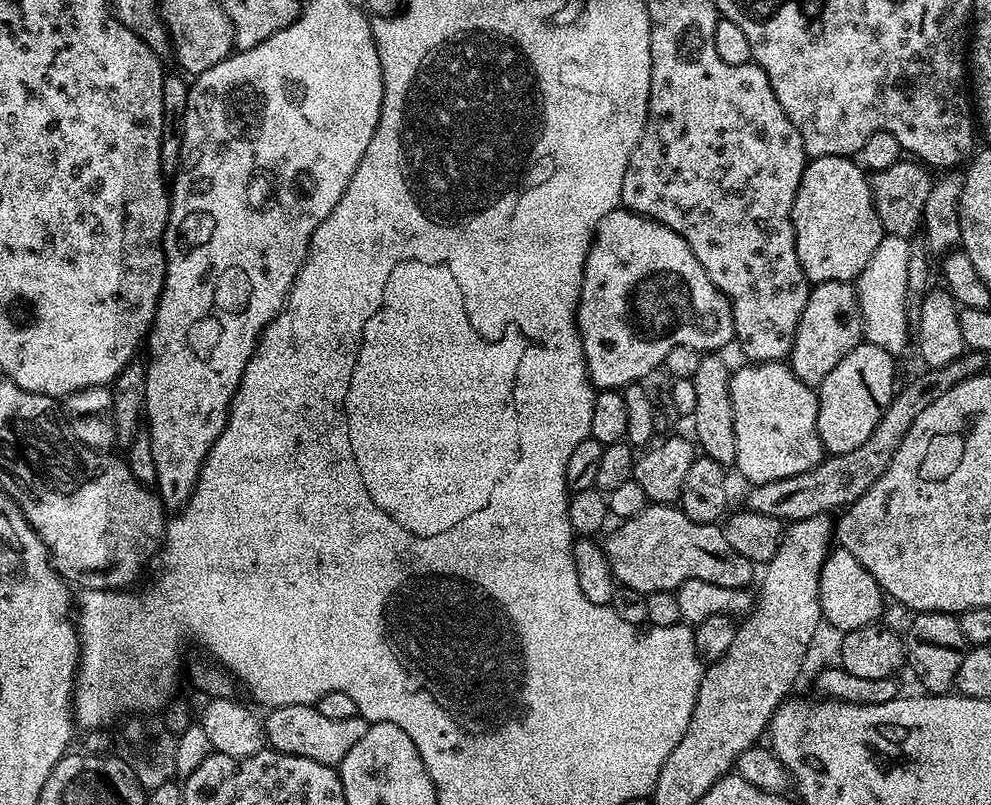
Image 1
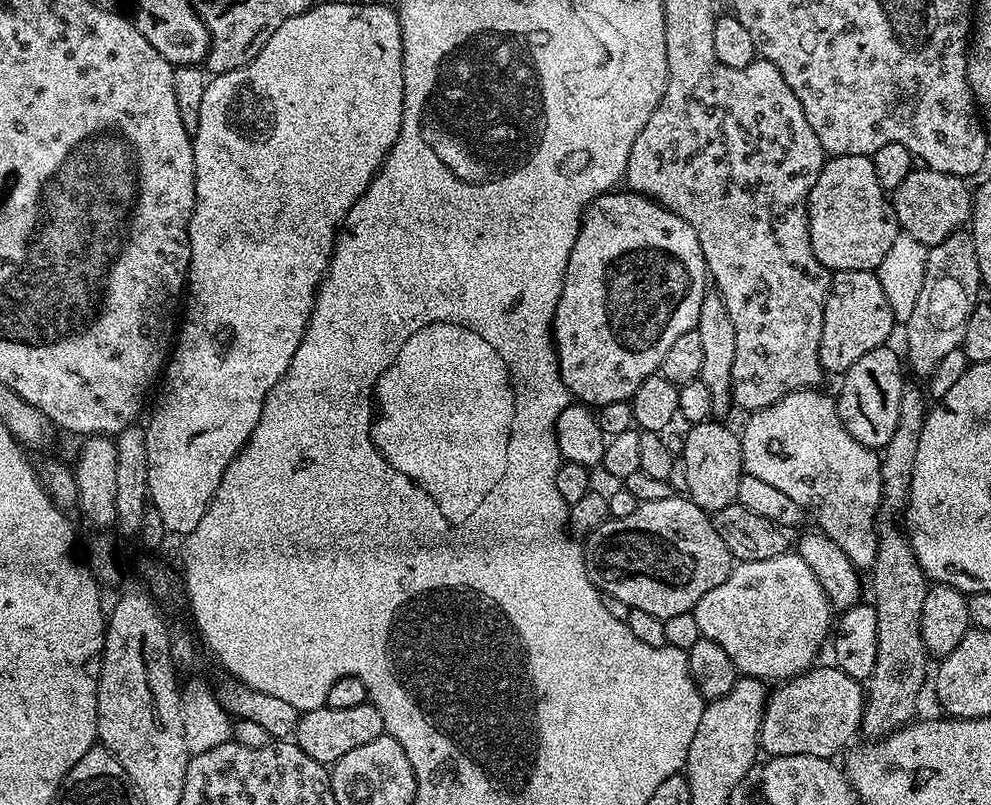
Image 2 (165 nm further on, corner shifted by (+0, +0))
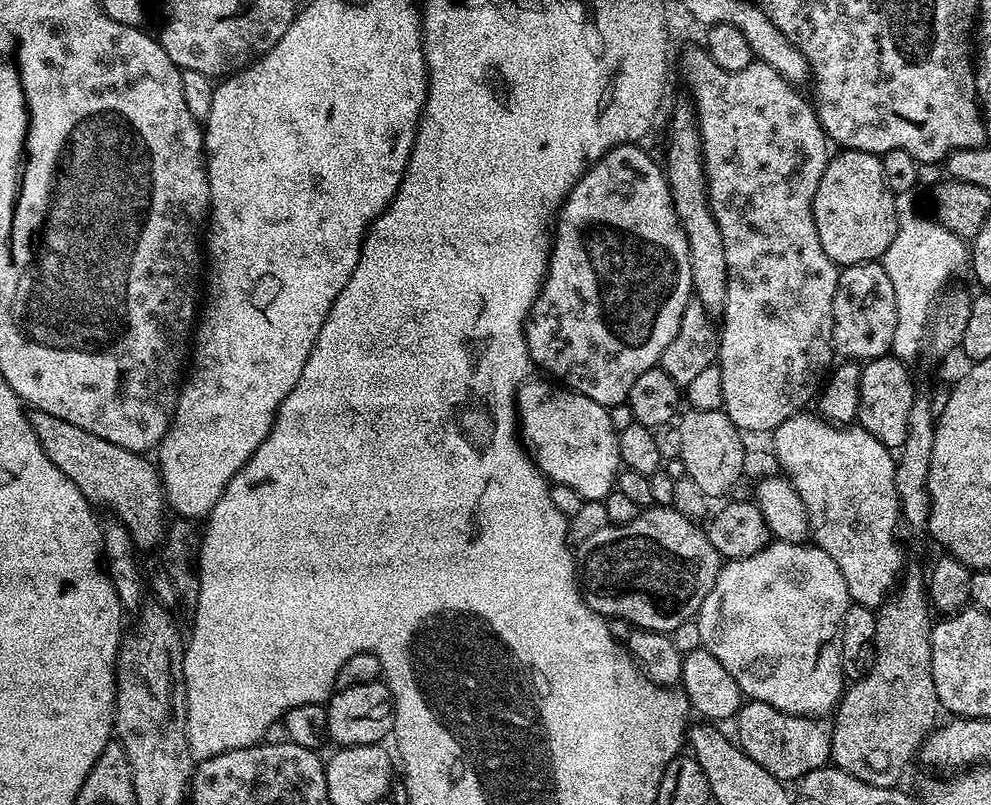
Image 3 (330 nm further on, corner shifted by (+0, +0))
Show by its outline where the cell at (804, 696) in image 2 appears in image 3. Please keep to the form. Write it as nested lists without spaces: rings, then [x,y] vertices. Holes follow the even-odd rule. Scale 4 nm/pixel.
[[[748,700],[741,703],[734,717],[736,724],[735,739],[741,750],[762,770],[774,774],[781,782],[799,782],[806,774],[825,767],[832,759],[832,729],[823,719],[810,716],[791,716],[779,712],[766,702]]]

